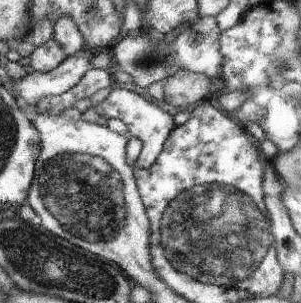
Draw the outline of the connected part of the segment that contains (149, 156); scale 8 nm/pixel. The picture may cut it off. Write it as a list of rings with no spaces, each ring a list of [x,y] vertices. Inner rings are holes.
[[[125,88],[113,89],[107,95],[107,98],[95,105],[94,108],[105,119],[111,119],[112,117],[121,119],[127,126],[129,133],[139,139],[141,148],[135,165],[141,169],[151,167],[155,163],[155,159],[159,157],[160,151],[164,149],[164,144],[170,140],[172,129],[175,126],[173,116],[167,113],[167,111],[163,111],[159,105],[155,105],[155,103],[147,101],[141,95]]]

